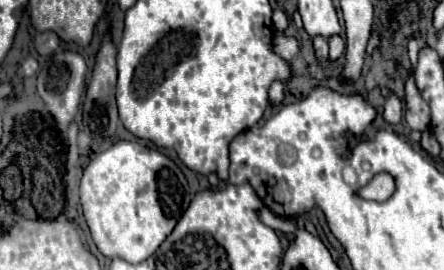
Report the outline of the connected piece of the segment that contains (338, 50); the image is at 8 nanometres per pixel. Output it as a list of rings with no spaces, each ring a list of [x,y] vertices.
[[[339,35],[329,39],[329,61],[337,61],[343,55],[343,51],[345,51],[345,41]]]

